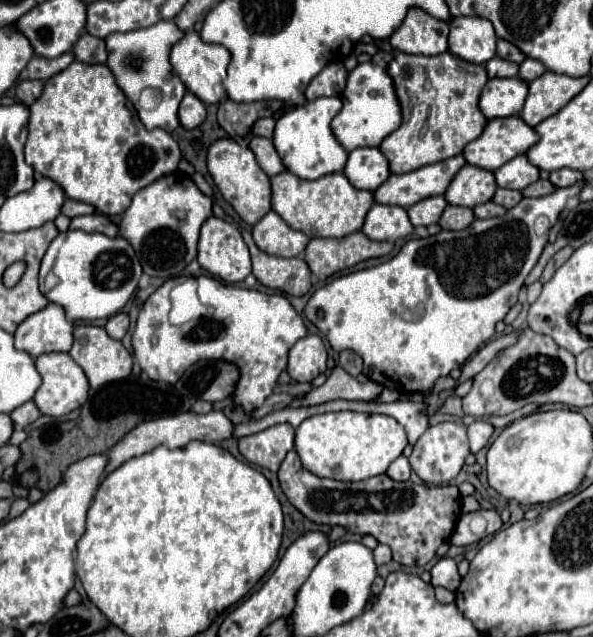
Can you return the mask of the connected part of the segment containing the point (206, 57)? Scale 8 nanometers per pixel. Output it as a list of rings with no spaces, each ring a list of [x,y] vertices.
[[[187,32],[173,48],[171,48],[171,66],[181,78],[181,82],[187,86],[189,92],[193,92],[203,104],[219,104],[225,98],[223,78],[229,64],[229,50],[219,44],[207,44],[199,38],[197,32]]]

